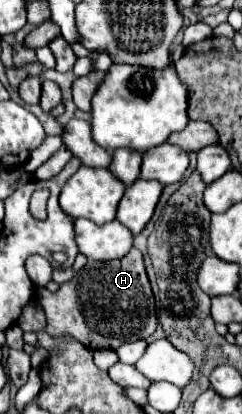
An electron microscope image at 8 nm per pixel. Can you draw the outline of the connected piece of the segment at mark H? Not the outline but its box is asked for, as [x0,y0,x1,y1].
[37,248,157,350]

